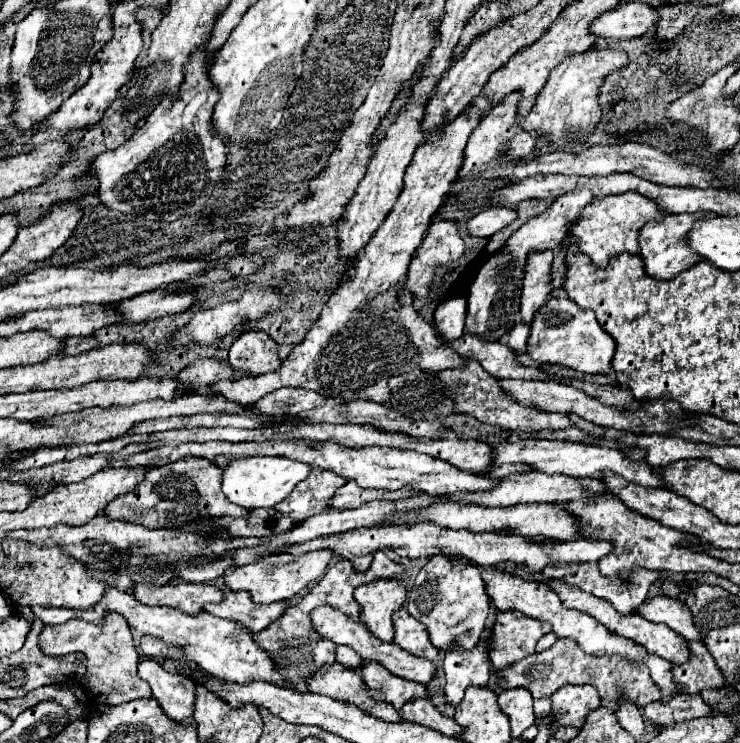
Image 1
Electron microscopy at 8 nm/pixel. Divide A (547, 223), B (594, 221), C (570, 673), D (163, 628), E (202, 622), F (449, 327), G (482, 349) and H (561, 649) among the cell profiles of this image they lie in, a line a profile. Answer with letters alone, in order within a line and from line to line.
A
B
C H
D E
F
G

